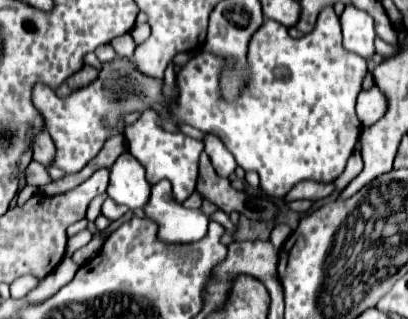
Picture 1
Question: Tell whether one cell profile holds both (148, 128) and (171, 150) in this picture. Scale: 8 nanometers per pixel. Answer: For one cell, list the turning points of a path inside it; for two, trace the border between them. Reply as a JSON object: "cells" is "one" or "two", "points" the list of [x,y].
{"cells":"one","points":[[155,150],[170,149]]}

